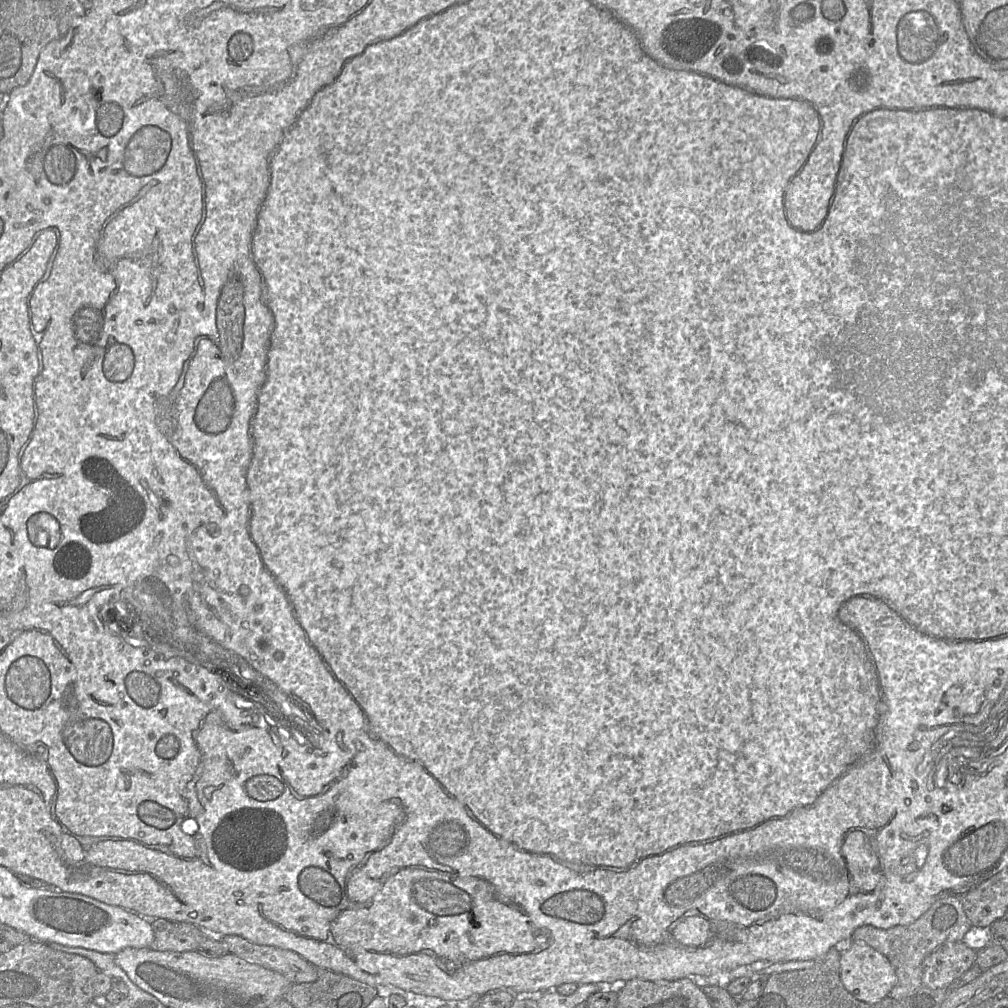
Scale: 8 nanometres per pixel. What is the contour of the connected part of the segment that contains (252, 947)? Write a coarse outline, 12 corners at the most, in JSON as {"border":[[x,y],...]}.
{"border":[[239,935],[221,941],[229,953],[278,972],[313,982],[318,968],[290,950]]}

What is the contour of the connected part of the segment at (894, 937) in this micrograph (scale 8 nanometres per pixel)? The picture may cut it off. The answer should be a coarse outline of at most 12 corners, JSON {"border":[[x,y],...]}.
{"border":[[944,897],[909,925],[864,925],[865,942],[890,961],[902,1001],[923,986],[925,958],[963,941],[961,898]]}

